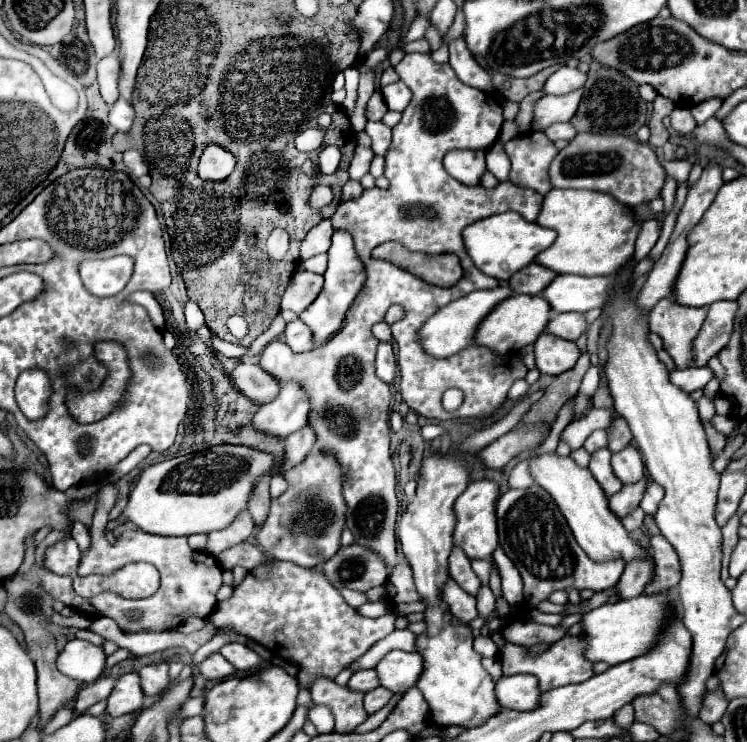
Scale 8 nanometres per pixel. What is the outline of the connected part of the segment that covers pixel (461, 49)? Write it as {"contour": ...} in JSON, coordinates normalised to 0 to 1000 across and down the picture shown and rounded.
{"contour":[[[620,49],[606,51],[598,57],[601,62],[601,86],[609,94],[609,100],[614,102],[614,108],[620,108],[622,113],[657,124],[660,113],[655,100],[636,84],[636,78],[631,75],[631,70],[625,67],[625,59],[620,54]]]}

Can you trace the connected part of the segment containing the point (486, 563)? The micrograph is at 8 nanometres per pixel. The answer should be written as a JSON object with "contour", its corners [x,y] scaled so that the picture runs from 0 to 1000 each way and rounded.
{"contour":[[[631,755],[631,765],[636,768],[636,774],[641,776],[641,782],[647,787],[655,787],[655,774],[657,774],[657,755]]]}

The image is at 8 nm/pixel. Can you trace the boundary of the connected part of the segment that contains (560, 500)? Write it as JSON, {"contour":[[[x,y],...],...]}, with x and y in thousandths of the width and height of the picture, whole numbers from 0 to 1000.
{"contour":[[[735,609],[735,612],[711,617],[708,636],[716,652],[722,652],[727,660],[738,666],[751,693],[756,695],[762,712],[767,714],[775,736],[794,755],[834,752],[837,757],[842,757],[850,752],[866,752],[866,741],[858,739],[853,728],[845,725],[845,720],[834,712],[831,701],[813,685],[813,668],[807,668],[807,660],[802,658],[788,631],[772,628],[764,615],[746,615],[746,609]]]}

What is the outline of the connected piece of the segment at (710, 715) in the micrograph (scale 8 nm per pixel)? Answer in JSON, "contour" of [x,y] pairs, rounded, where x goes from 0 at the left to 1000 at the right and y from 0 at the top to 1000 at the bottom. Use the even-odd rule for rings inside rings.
{"contour":[[[965,925],[957,927],[957,930],[946,930],[944,938],[941,938],[941,949],[938,949],[938,957],[936,957],[936,968],[946,976],[954,976],[954,973],[963,973],[971,954],[973,954],[976,943],[971,941]]]}

